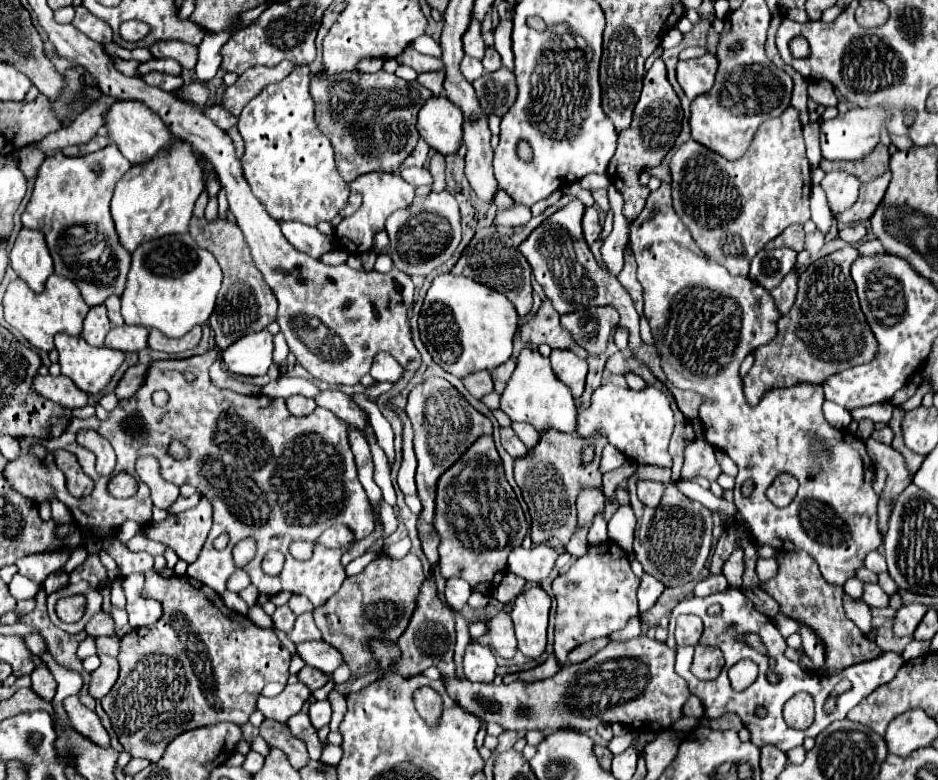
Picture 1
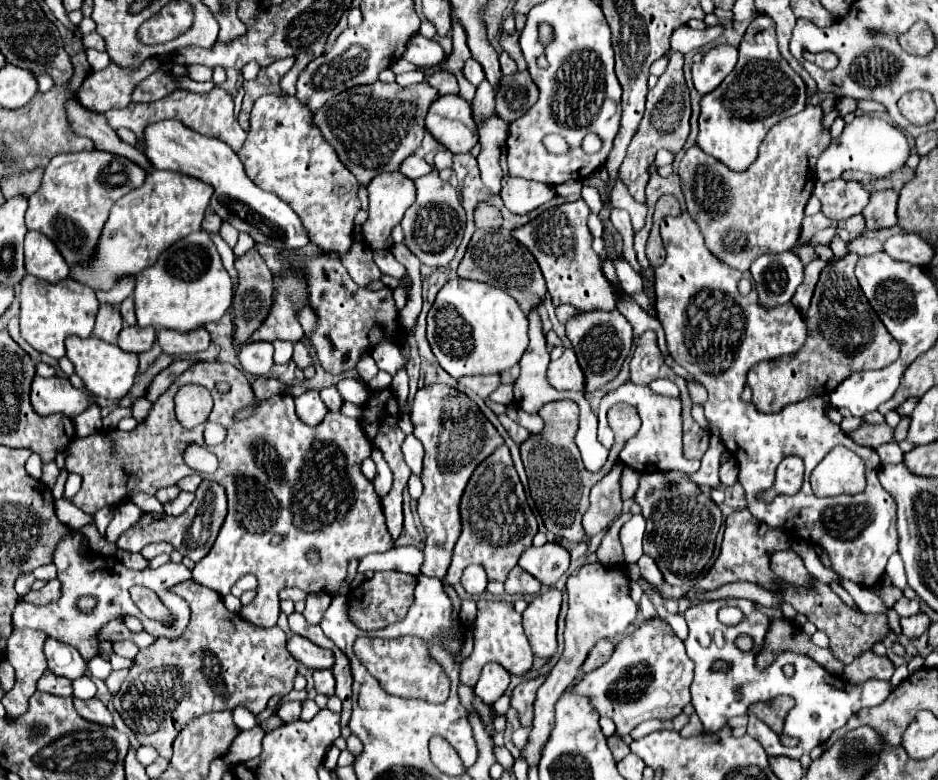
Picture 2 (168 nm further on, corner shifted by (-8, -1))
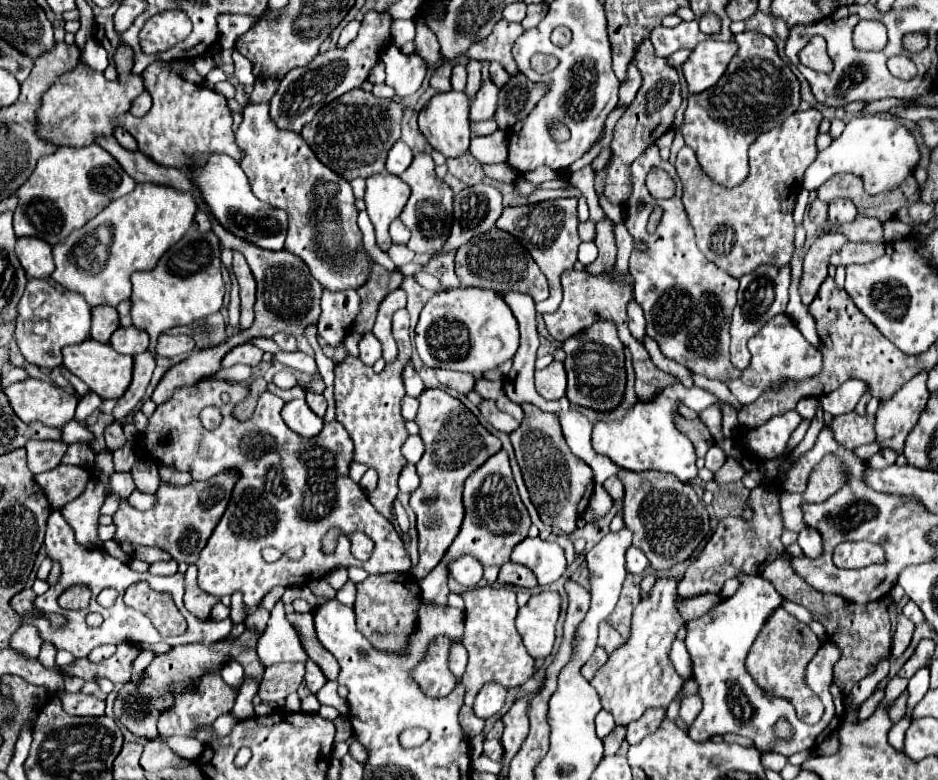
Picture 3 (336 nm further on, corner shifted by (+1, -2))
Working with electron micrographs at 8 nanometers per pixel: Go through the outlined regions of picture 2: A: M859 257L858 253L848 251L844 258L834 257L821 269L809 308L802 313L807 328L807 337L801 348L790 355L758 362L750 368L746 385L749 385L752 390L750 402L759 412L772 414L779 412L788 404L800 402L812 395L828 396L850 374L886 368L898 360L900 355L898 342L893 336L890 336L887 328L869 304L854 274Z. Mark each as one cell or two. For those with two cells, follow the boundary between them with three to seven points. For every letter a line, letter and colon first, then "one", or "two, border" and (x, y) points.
A: one

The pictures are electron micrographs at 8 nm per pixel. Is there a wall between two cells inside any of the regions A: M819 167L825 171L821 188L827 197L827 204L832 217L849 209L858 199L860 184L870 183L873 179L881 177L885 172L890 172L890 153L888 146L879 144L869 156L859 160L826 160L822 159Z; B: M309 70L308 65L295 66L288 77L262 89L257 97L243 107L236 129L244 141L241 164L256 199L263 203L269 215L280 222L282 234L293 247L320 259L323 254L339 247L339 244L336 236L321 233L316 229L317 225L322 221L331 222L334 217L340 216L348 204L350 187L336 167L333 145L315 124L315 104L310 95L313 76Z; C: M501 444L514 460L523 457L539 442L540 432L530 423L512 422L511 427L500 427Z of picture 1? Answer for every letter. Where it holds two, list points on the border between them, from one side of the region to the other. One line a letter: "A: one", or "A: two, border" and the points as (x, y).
A: two, border (826, 174), (833, 170), (848, 172), (860, 183)
B: two, border (279, 221), (281, 219), (299, 220), (316, 227)
C: two, border (511, 426), (518, 438), (527, 450)

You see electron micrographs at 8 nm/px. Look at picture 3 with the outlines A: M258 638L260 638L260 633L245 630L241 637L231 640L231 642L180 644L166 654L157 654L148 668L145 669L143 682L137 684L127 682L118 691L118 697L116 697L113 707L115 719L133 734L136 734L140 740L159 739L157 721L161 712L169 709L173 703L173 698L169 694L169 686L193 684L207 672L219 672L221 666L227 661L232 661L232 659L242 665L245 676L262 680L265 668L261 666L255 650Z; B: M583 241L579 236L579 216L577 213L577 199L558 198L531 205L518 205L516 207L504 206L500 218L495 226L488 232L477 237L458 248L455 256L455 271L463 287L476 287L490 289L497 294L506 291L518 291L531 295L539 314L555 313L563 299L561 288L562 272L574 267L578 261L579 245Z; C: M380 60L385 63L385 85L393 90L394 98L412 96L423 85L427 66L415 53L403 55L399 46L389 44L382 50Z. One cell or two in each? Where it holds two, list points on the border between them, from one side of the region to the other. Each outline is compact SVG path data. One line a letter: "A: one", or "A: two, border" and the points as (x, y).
A: one
B: two, border (494, 226), (509, 232), (527, 250), (545, 276), (548, 283), (548, 295), (537, 304)
C: one

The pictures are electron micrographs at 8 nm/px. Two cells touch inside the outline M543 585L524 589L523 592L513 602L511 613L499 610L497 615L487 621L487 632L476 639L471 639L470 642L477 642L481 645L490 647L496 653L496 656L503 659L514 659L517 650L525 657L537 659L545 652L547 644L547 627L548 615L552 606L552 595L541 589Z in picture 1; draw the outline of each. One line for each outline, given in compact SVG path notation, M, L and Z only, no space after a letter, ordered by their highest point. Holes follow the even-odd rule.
M543 585L524 589L513 602L510 617L518 641L518 649L525 657L537 659L547 644L548 615L552 595L541 589Z
M499 610L497 615L486 623L487 632L476 639L471 639L470 642L490 647L496 656L505 660L514 659L518 650L518 641L510 614Z

